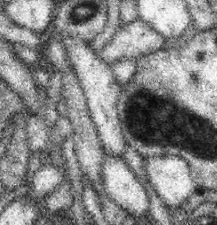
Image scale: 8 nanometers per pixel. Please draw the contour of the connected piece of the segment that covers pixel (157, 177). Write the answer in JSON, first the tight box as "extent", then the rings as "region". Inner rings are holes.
{"extent":[145,156,197,208],"region":[[[155,156],[145,164],[149,181],[164,204],[178,208],[197,191],[186,160],[178,156]]]}

